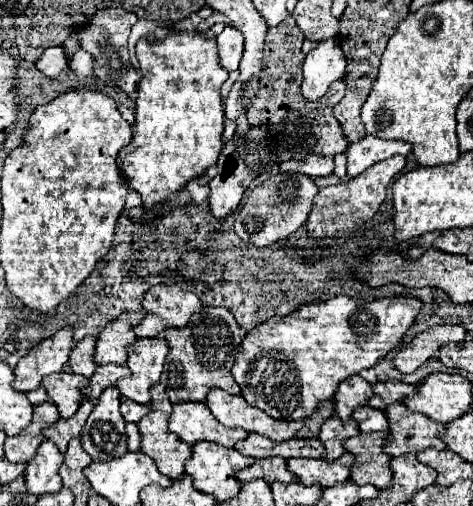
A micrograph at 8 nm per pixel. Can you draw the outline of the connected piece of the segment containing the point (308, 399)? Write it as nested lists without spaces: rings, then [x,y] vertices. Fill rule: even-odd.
[[[349,296],[299,306],[291,316],[269,318],[247,332],[231,376],[241,386],[247,404],[271,418],[307,418],[321,400],[335,394],[341,380],[375,366],[379,358],[399,346],[421,306],[417,298],[381,298],[367,304]]]

